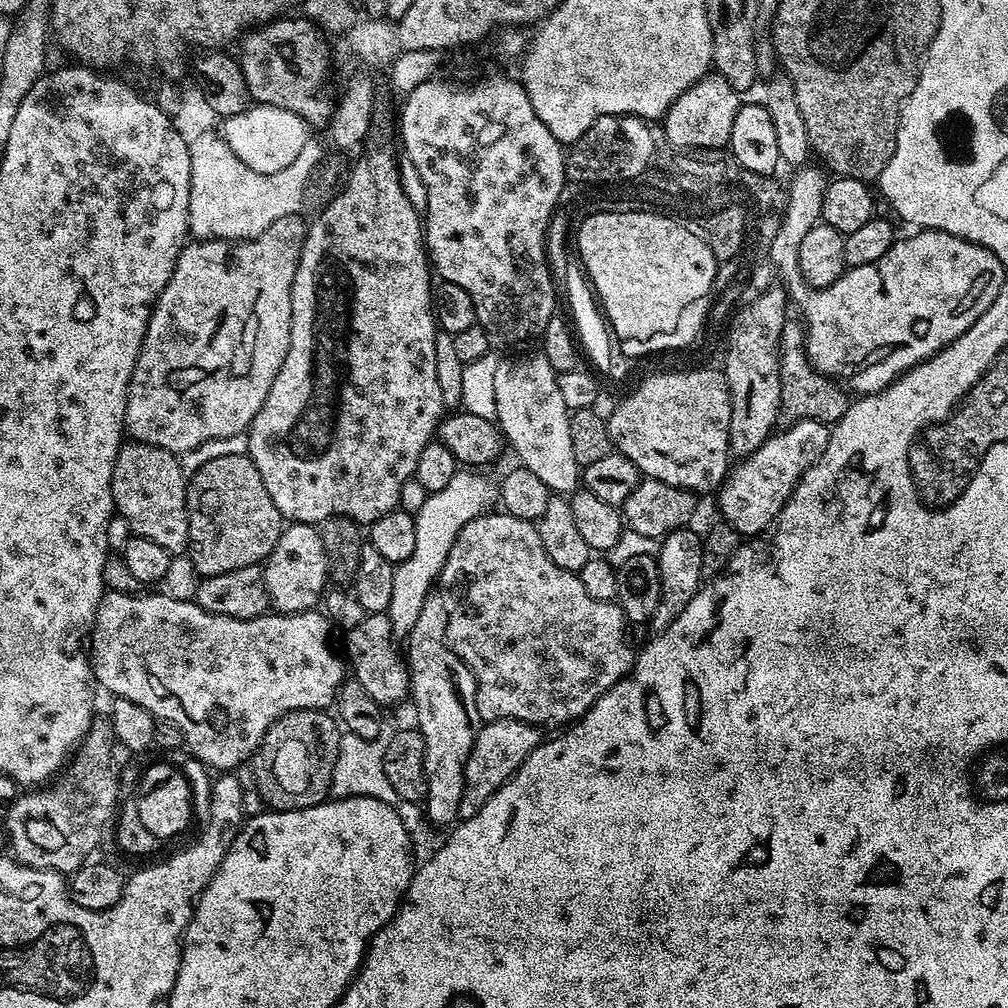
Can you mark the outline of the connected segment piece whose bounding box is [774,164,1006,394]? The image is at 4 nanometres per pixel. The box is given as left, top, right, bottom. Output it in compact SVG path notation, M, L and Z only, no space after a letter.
M805 165L799 167L791 182L788 184L786 208L782 213L782 220L780 222L781 230L776 232L774 243L780 246L784 240L784 256L788 262L792 262L790 270L784 276L782 281L783 287L790 293L791 299L804 300L808 296L808 300L804 300L800 304L800 312L804 315L804 324L808 327L808 340L806 339L806 355L808 363L812 365L816 371L822 373L824 376L833 378L839 377L839 372L848 379L847 387L856 394L867 394L869 392L881 392L886 386L890 386L903 372L910 371L914 366L918 366L923 360L928 360L937 352L942 350L950 342L954 342L960 335L962 335L970 326L974 326L974 322L989 306L994 302L994 298L998 298L1000 288L1006 283L1006 269L1002 266L1002 262L998 262L998 258L994 258L994 254L988 248L978 246L974 242L970 242L961 236L955 236L949 232L933 232L931 230L920 230L920 252L904 252L904 268L892 268L892 276L876 276L876 284L860 284L860 288L852 288L852 284L839 284L834 281L830 286L825 288L811 288L803 283L804 275L802 274L801 266L795 262L799 255L799 247L802 244L802 239L806 238L806 234L816 223L819 223L822 198L825 196L825 186L827 184L827 177L823 176L825 173L819 168L812 168L813 165Z

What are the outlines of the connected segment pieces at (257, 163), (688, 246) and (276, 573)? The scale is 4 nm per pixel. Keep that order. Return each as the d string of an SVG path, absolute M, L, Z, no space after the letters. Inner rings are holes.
M265 104L251 105L236 115L225 117L221 124L220 135L234 156L260 174L274 174L286 169L312 136L310 125L300 115Z
M630 212L630 213L594 213L581 221L574 232L580 247L581 260L584 263L584 271L602 305L603 315L609 325L617 325L621 330L626 330L627 336L645 336L646 330L659 330L668 328L668 320L676 317L678 306L686 302L686 298L700 296L703 288L708 288L708 280L714 276L716 259L710 250L710 246L704 241L703 236L697 234L687 223L681 222L670 215L660 215L658 212Z
M289 523L268 559L263 561L262 571L269 605L277 613L313 611L326 591L324 583L330 580L330 557L324 549L319 527L315 524Z

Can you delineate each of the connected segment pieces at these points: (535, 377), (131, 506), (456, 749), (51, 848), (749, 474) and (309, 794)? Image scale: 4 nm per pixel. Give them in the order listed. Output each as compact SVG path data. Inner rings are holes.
M540 350L513 360L501 359L498 370L494 370L495 423L511 451L513 448L516 452L521 467L533 471L553 493L569 495L579 487L582 470L575 461L570 439L570 410L566 402L562 402L557 375Z
M133 440L123 443L112 467L111 496L115 511L125 518L133 535L148 538L172 556L187 551L187 477L175 453Z
M429 594L422 614L418 614L418 622L407 629L406 659L410 704L416 707L415 723L426 746L426 820L427 823L429 820L432 824L452 826L458 820L466 764L481 718L476 709L476 679L448 644L449 605L444 605L443 598L436 595Z
M93 719L62 775L53 779L50 786L25 791L28 792L25 796L24 793L17 795L8 805L3 817L4 828L8 831L11 855L21 864L71 874L91 857L88 855L99 846L100 835L107 824L109 827L122 796L120 772L116 769L116 756L112 748L114 737L111 723L107 719Z
M799 420L797 424L788 424L773 431L754 454L743 457L740 464L731 469L724 477L723 484L715 493L714 499L720 507L723 523L734 526L741 537L756 538L767 533L776 523L778 514L784 509L784 503L796 489L796 483L818 462L830 431L829 425L817 420Z
M299 708L279 716L264 732L262 742L257 746L250 761L256 788L272 810L293 812L296 808L309 808L329 799L332 790L332 775L338 762L338 746L342 735L341 725L331 711L318 708Z

